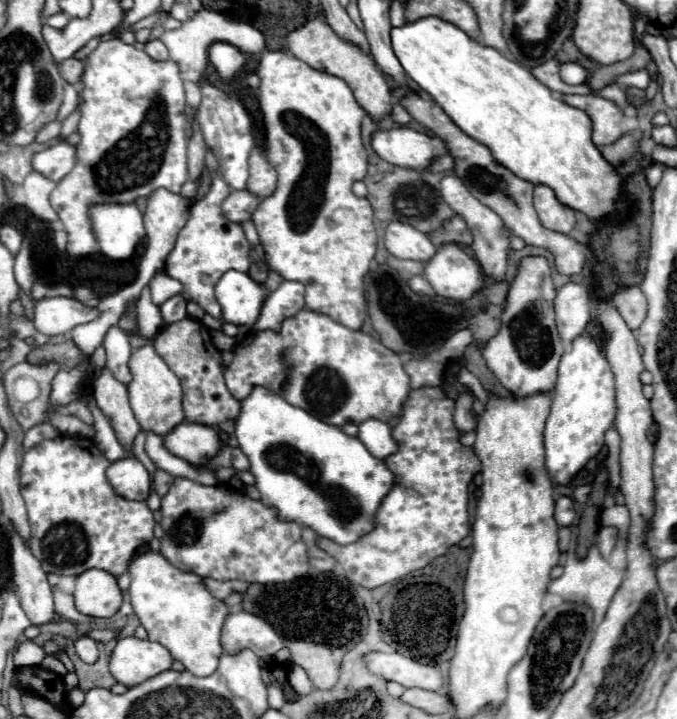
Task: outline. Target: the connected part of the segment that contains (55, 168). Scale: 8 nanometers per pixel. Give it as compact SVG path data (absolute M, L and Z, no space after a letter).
M57 141L49 149L33 157L35 171L43 173L53 181L61 181L65 175L69 175L75 163L77 163L77 145L71 145L67 141Z

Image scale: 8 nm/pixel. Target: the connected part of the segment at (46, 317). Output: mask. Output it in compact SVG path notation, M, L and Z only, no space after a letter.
M51 297L35 303L33 323L43 335L67 335L77 325L89 323L97 317L95 307L87 307L77 299L67 297Z

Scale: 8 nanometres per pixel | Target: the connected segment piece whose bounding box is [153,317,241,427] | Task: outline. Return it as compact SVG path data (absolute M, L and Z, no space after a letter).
M191 317L183 321L165 325L153 339L157 355L169 365L169 369L181 379L183 385L183 409L189 423L201 423L217 427L227 419L237 419L241 413L241 403L227 391L223 379L223 359L221 351L211 343L209 331Z

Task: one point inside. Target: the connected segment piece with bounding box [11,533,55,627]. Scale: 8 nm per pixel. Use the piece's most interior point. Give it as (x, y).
(35, 594)

